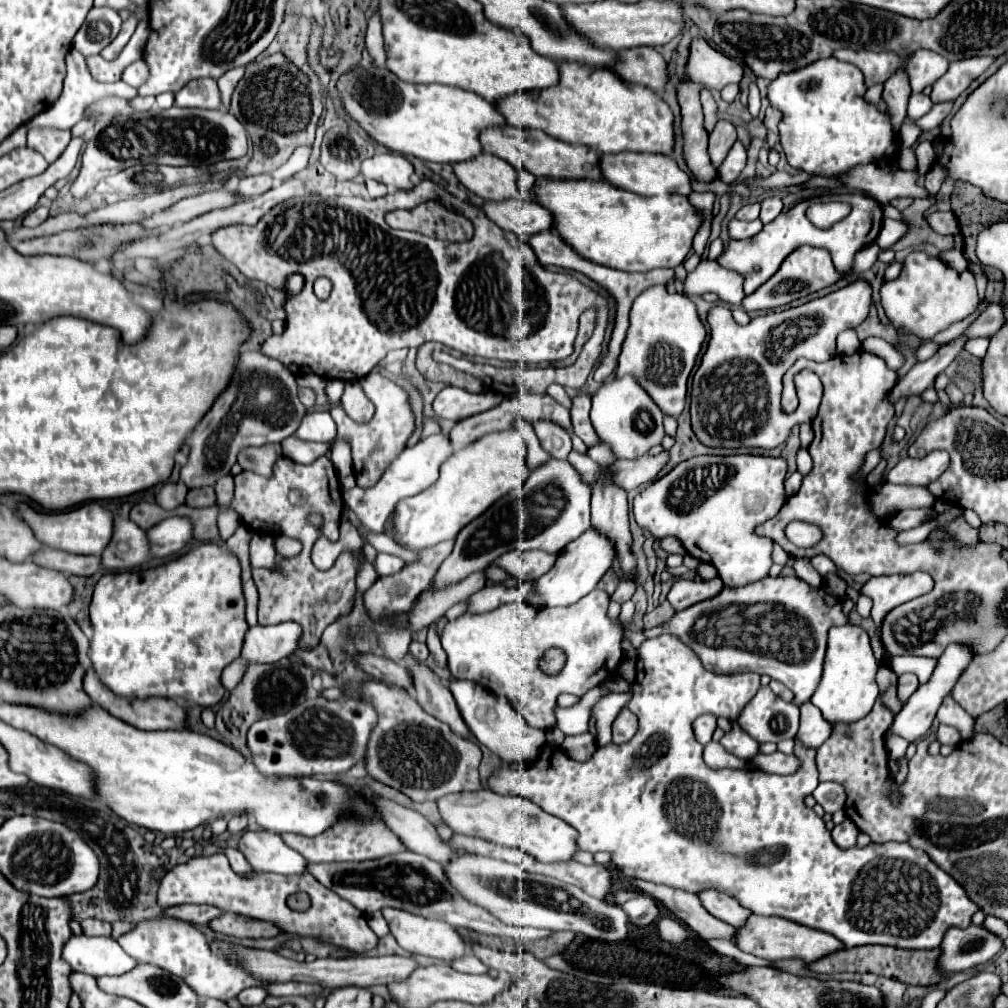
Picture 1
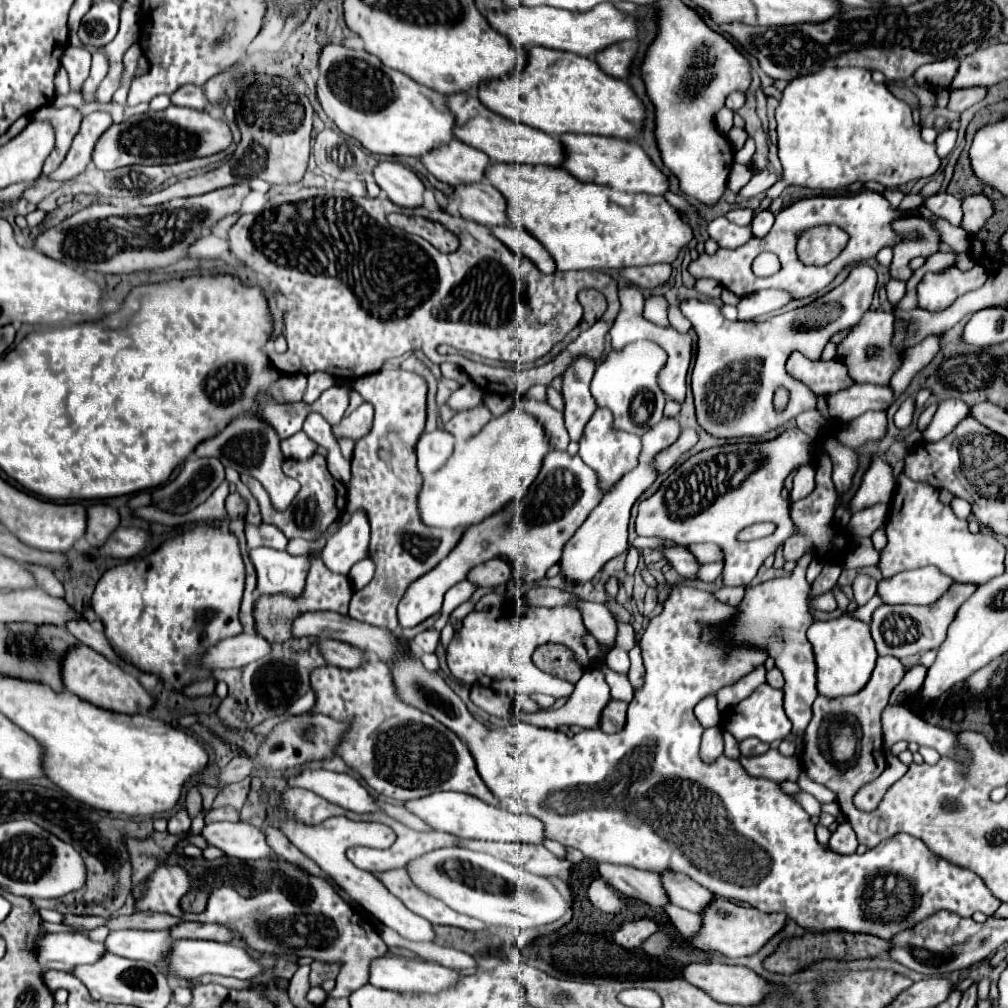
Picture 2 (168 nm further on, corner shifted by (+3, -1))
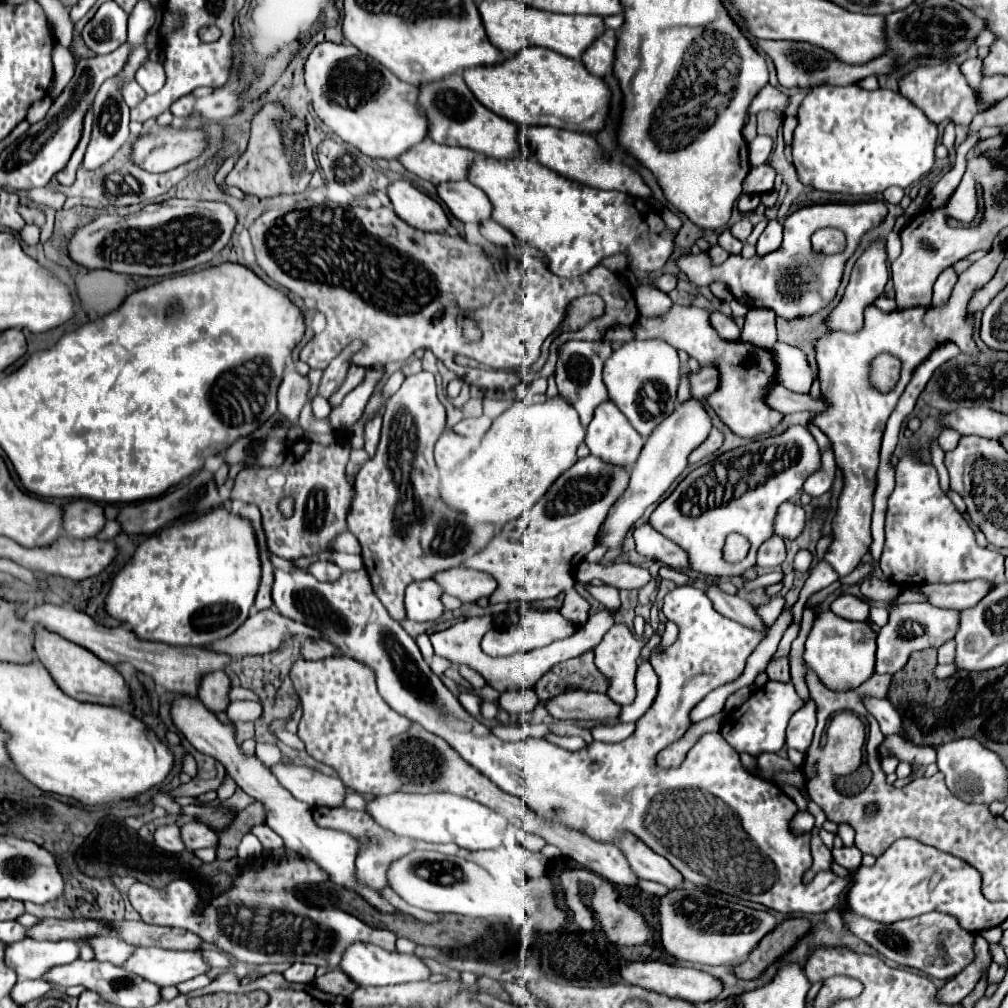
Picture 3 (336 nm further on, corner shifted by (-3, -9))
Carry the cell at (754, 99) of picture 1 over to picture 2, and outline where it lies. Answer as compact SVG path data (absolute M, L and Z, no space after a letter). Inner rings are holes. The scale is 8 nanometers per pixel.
M749 136L744 147L735 153L734 161L740 164L749 165L751 163L754 152L755 143L752 137Z

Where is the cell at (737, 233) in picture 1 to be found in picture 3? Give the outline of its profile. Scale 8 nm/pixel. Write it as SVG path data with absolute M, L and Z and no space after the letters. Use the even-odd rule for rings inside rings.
M724 229L722 233L720 233L720 237L718 237L718 245L722 247L722 249L726 249L728 253L740 253L742 251L742 241L738 241L728 229Z

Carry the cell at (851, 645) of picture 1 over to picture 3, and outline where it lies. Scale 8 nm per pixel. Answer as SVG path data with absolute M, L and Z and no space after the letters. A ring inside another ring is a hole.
M822 611L806 639L804 661L830 691L852 691L876 671L876 631L866 621L848 621Z

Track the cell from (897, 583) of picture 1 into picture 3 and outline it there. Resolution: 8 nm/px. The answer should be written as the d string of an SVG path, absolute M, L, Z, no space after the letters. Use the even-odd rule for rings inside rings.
M974 579L974 581L964 581L964 583L948 583L948 585L934 585L934 583L924 583L914 587L912 591L922 593L926 601L934 607L940 609L958 609L964 611L968 607L974 607L994 585Z

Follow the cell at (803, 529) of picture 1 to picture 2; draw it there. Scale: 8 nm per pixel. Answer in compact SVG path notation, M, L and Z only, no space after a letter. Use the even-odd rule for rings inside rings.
M796 427L786 429L770 441L724 445L692 455L662 481L652 497L640 503L636 533L668 539L684 547L694 543L716 543L726 553L726 585L746 585L758 573L764 559L794 533L788 501L780 497L780 491L784 479L794 469L814 459L814 443L812 437ZM764 521L776 525L772 535L748 543L738 541L738 533L744 527Z

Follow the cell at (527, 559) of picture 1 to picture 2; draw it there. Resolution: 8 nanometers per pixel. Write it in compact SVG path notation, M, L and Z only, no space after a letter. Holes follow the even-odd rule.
M492 559L488 563L482 563L474 569L470 569L466 579L470 583L474 583L476 587L494 589L498 585L504 585L504 583L512 581L512 567L510 567L510 563L506 563L502 559Z

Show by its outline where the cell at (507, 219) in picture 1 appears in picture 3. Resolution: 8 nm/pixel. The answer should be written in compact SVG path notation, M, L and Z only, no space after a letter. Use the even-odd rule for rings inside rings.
M470 181L442 183L438 185L438 195L448 205L450 213L462 223L480 225L492 217L492 203L488 195Z

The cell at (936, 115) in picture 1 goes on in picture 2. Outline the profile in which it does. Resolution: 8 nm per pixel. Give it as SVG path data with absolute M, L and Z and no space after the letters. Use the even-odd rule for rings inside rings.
M964 87L964 89L954 89L950 93L950 103L948 103L948 109L950 111L966 111L970 109L972 105L980 103L984 97L986 97L986 87Z

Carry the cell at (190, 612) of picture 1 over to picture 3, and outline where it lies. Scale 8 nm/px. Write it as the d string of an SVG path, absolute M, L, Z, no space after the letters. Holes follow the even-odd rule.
M220 507L200 519L176 523L146 539L130 559L130 563L114 577L106 595L106 611L110 617L128 623L138 639L162 641L166 645L206 647L218 639L226 639L240 627L254 605L256 587L260 583L260 557L252 525Z

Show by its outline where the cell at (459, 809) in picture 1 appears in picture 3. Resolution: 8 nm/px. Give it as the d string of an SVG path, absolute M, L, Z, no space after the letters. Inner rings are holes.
M392 793L380 795L368 803L366 811L386 829L396 835L428 841L428 843L456 843L464 849L494 849L504 837L504 817L496 811L480 805L472 799L448 795L448 793L428 793L428 795L406 795Z

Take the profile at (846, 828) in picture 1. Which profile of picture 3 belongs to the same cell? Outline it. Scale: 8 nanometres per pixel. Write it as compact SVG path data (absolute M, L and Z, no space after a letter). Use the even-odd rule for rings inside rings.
M840 847L840 849L832 849L832 857L838 865L846 867L846 869L856 869L862 863L862 851L858 847Z

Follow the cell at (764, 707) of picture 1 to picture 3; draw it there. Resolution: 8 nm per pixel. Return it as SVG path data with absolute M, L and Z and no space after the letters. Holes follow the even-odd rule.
M768 681L764 687L756 689L742 707L730 711L724 717L720 733L738 753L744 751L744 753L754 755L754 757L760 755L760 751L776 753L784 747L786 725L788 725L790 717L802 707L802 703L804 701L798 697L792 683L772 683L772 681Z

